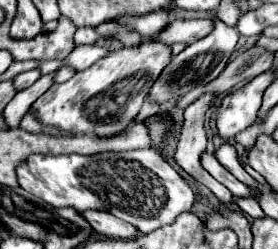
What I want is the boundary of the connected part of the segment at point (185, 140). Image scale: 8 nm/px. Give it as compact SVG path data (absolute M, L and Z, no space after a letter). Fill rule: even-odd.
M207 93L203 95L199 101L195 101L193 105L189 105L185 109L185 129L181 131L177 149L173 153L173 161L187 173L191 175L197 183L209 187L221 203L231 203L231 193L225 185L217 183L203 167L201 167L201 155L205 153L205 145L207 145L207 137L205 137L205 109L209 109L209 101L213 101L217 93Z

